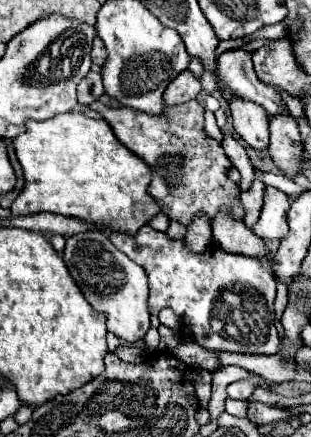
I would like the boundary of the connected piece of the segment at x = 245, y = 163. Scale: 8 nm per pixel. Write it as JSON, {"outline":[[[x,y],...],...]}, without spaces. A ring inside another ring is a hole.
{"outline":[[[224,135],[222,147],[224,147],[226,155],[230,157],[232,165],[234,165],[234,167],[240,171],[240,175],[242,175],[242,181],[240,181],[242,191],[250,189],[250,185],[252,185],[252,181],[254,181],[254,167],[252,167],[252,163],[250,163],[250,157],[248,157],[246,149],[244,149],[242,143],[236,141],[232,135]]]}

